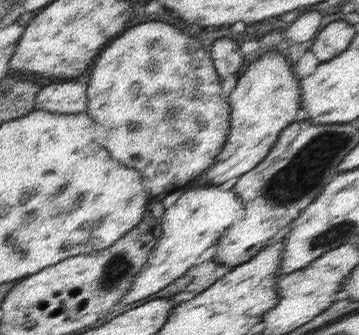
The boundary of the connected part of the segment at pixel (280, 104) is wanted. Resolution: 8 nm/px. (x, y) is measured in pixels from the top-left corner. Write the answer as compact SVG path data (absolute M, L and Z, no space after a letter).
M266 52L258 60L254 60L245 73L237 80L235 89L229 94L230 128L227 142L224 143L222 152L215 158L212 166L201 172L197 178L185 188L196 185L220 185L230 178L238 178L252 170L266 158L270 149L276 144L277 138L291 122L294 122L296 113L301 104L301 86L299 78L292 72L294 64L284 54Z

